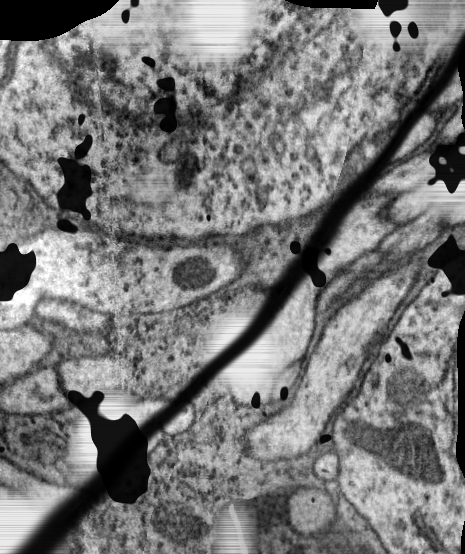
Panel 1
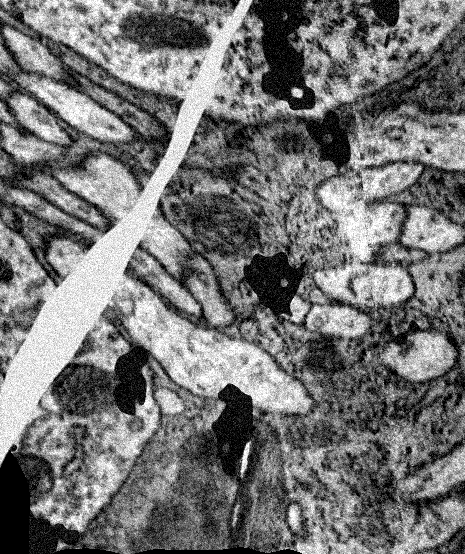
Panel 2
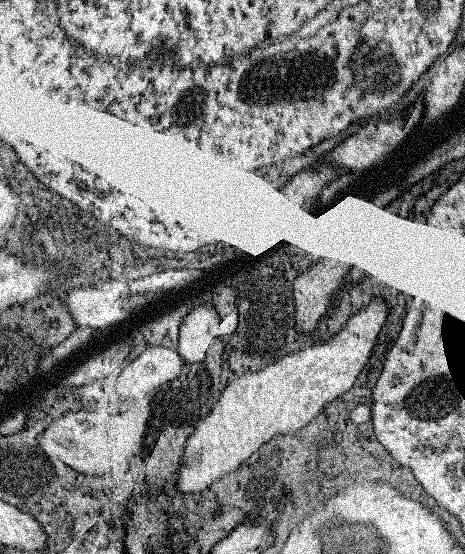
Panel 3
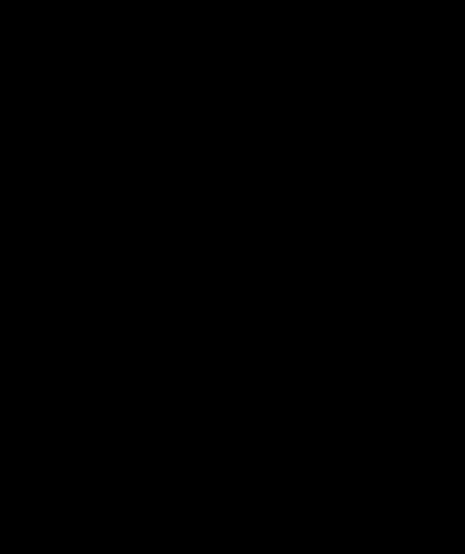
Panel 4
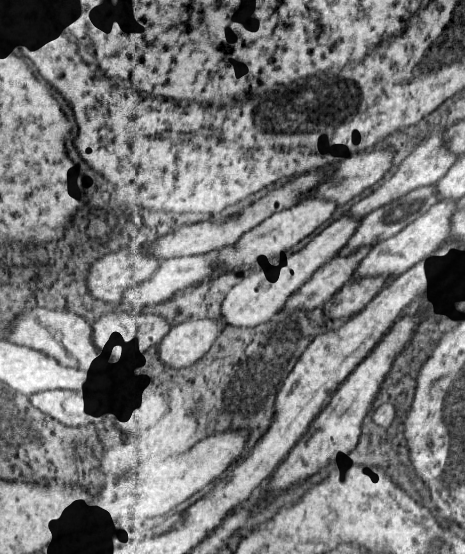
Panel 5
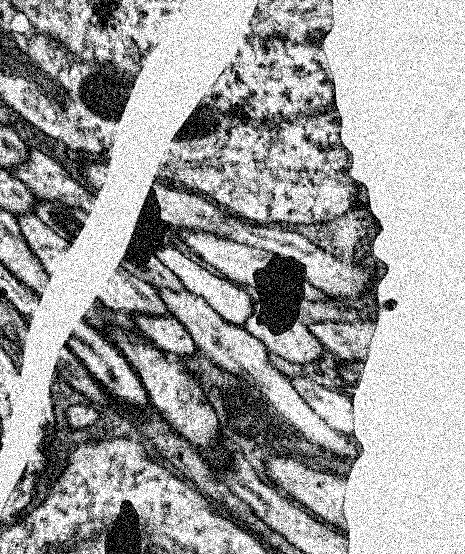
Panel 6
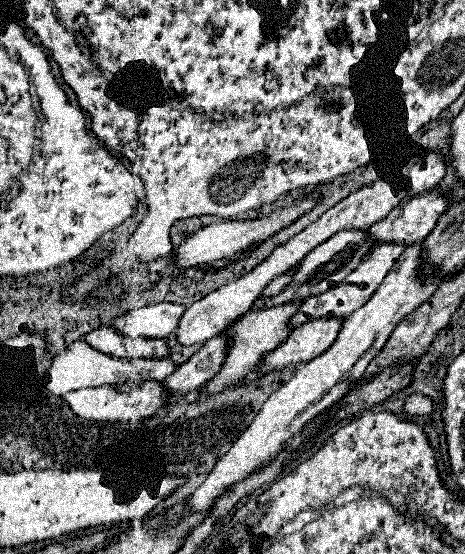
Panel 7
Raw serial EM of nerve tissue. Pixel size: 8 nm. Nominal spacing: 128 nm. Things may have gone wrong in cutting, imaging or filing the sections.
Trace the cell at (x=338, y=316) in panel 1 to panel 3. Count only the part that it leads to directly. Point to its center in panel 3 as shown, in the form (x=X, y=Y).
(x=294, y=392)

